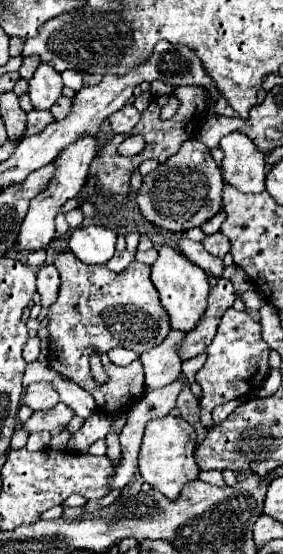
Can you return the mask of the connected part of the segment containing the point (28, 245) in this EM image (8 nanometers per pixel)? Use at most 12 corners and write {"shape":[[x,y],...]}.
{"shape":[[84,136],[58,160],[50,188],[30,202],[16,252],[46,248],[54,218],[86,184],[98,138]]}

